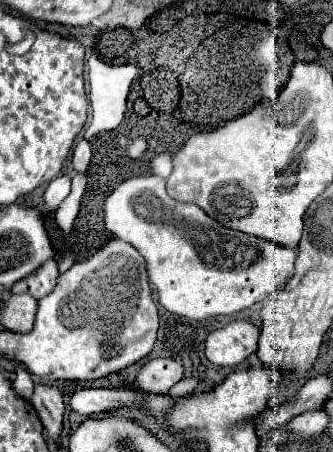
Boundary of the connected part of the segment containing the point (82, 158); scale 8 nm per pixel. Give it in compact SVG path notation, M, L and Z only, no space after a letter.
M78 140L76 148L74 148L74 156L72 156L72 166L76 172L86 172L88 164L90 164L92 152L88 152L88 140Z

